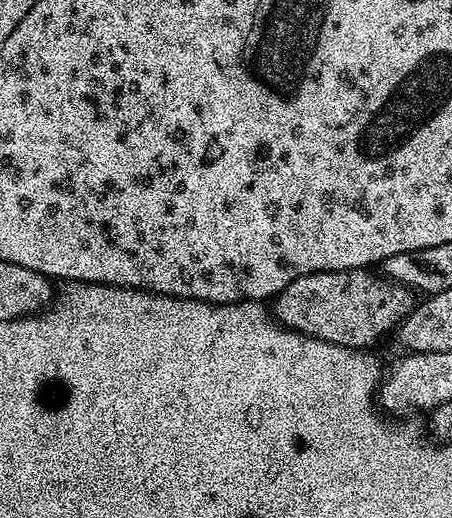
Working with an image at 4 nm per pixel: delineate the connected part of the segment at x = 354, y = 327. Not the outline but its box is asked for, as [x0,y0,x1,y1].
[271,268,415,350]

